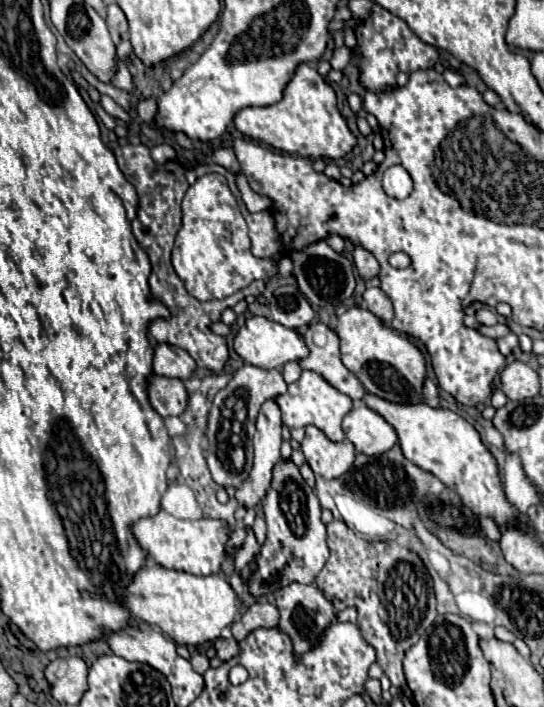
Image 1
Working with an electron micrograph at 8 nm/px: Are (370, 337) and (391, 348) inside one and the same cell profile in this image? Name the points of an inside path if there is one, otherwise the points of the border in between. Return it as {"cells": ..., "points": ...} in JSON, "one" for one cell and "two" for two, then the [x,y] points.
{"cells":"one","points":[[385,338]]}

